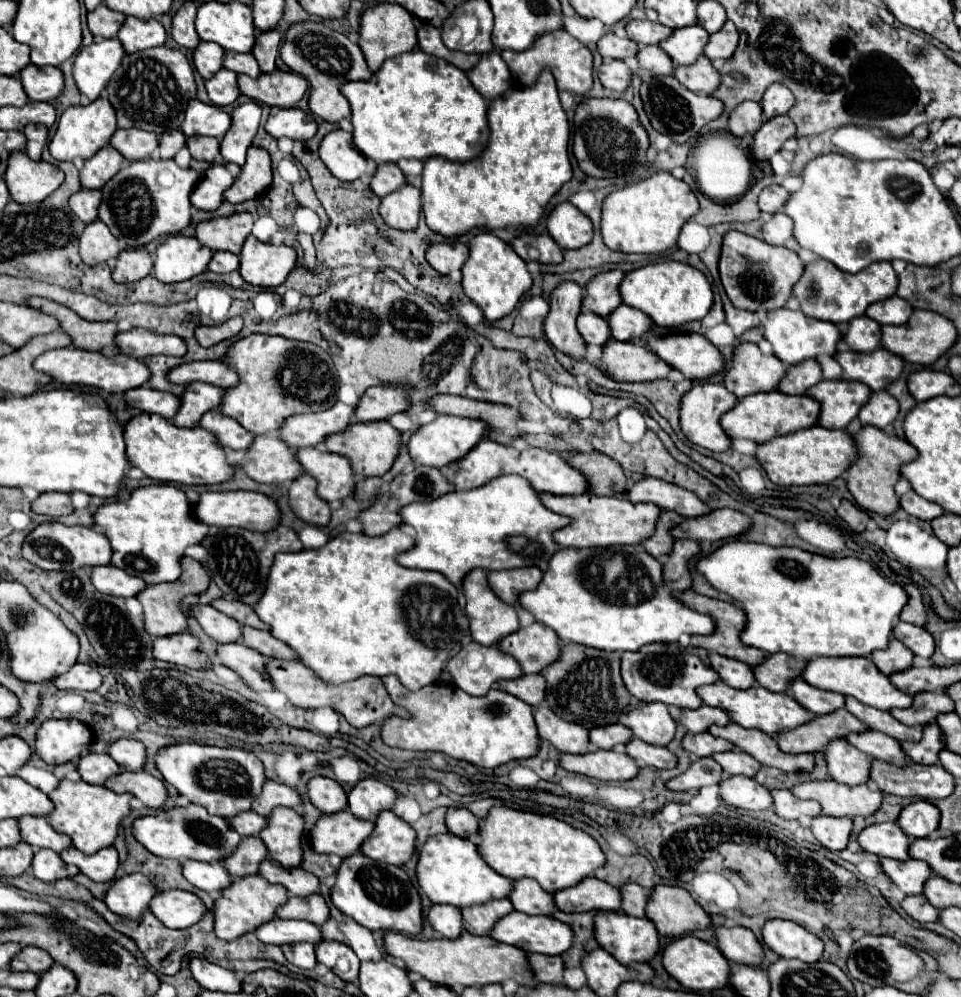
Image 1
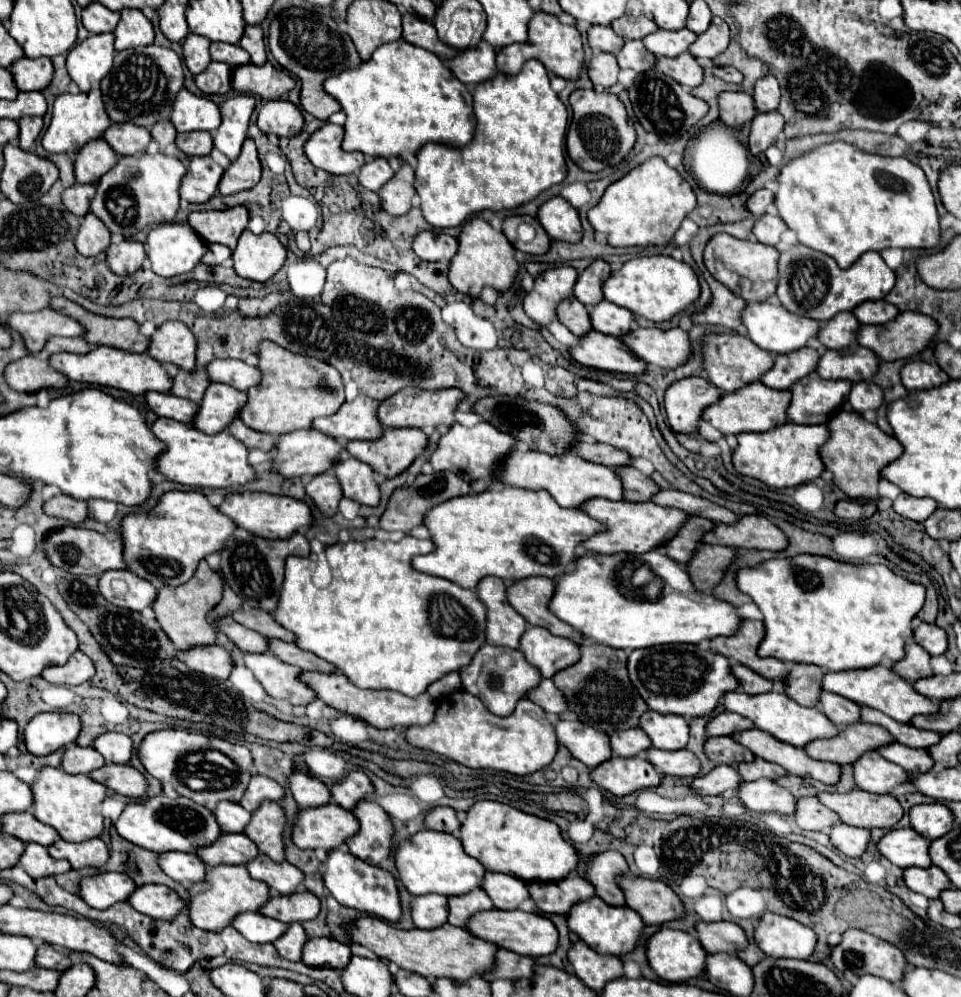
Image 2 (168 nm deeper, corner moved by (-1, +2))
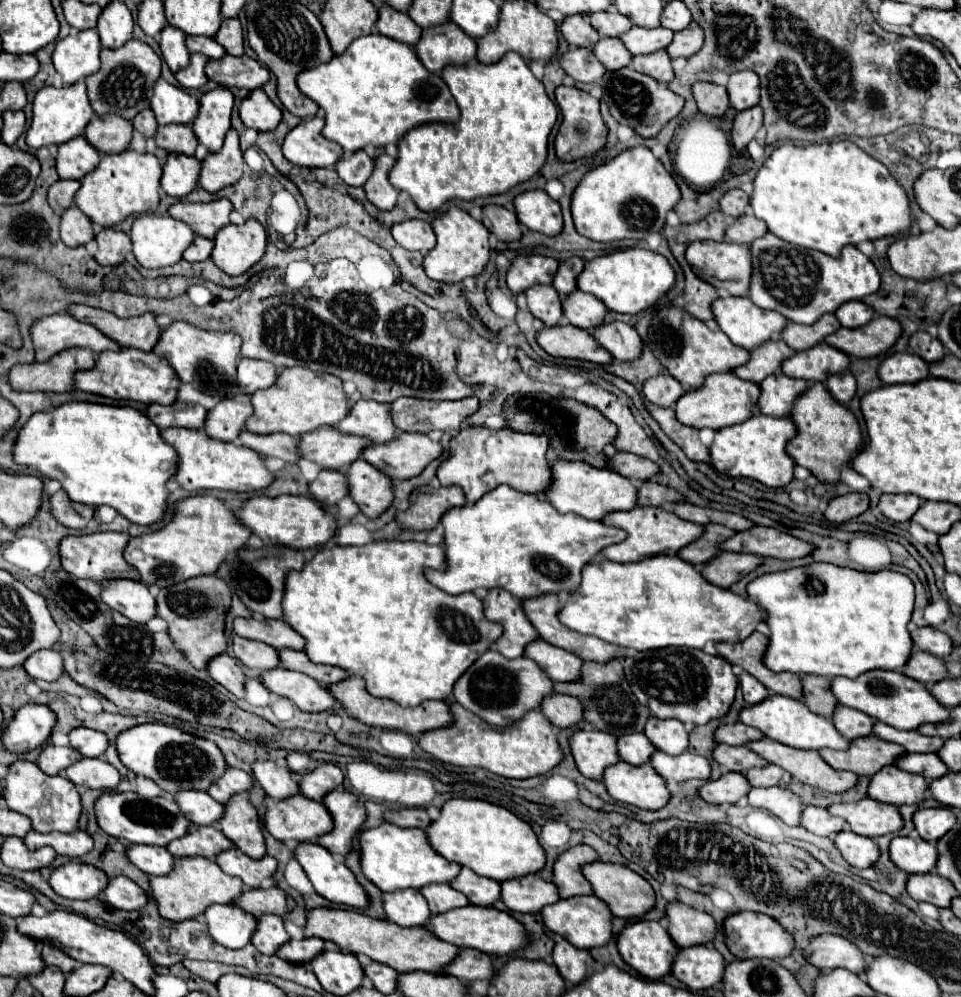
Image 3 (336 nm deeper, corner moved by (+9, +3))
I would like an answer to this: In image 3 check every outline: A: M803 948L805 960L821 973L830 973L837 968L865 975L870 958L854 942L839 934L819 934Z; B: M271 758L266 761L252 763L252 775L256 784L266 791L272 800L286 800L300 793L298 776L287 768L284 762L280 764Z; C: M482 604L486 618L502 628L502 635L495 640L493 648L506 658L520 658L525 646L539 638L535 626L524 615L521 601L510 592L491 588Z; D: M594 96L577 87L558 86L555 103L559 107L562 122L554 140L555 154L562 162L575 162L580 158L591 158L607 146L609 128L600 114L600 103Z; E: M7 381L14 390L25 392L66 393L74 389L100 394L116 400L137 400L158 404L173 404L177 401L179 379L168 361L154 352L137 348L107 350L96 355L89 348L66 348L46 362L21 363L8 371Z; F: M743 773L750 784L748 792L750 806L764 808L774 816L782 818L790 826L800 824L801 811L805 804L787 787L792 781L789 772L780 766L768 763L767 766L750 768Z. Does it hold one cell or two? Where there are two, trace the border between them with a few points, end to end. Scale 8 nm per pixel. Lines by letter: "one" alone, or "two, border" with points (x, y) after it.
A: one
B: one
C: one
D: one
E: two, border (97, 355), (91, 367), (78, 369), (72, 375), (74, 388)
F: two, border (750, 787), (752, 785), (763, 787), (781, 785), (786, 787)

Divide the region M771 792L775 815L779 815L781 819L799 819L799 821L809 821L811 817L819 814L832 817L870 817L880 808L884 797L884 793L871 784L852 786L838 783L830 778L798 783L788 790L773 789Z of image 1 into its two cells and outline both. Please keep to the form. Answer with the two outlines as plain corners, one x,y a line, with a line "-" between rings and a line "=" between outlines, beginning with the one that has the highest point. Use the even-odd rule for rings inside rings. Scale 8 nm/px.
830,778
798,783
788,790
798,799
818,801
822,814
832,817
870,817
880,808
884,797
871,784
852,786
=
773,789
771,792
773,811
781,819
809,821
811,817
822,814
818,801
798,799
787,789

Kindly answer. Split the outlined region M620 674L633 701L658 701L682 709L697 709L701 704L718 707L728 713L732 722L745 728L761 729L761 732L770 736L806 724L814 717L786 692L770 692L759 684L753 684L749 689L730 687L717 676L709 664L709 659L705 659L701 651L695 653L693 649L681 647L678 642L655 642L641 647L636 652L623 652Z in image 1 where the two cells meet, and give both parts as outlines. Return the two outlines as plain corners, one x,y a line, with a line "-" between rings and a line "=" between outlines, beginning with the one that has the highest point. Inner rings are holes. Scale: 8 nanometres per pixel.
678,642
653,643
641,647
636,652
623,652
620,662
620,674
633,701
665,703
682,709
697,709
701,698
696,689
701,685
711,684
720,679
705,655
685,649
=
720,678
711,684
697,687
696,693
701,698
702,704
723,709
732,718
732,722
745,728
761,729
761,732
770,736
776,736
779,732
792,730
798,725
806,724
814,717
809,710
803,709
793,699
793,696
789,696
786,692
770,692
769,689
764,689
759,684
753,684
749,689
735,689

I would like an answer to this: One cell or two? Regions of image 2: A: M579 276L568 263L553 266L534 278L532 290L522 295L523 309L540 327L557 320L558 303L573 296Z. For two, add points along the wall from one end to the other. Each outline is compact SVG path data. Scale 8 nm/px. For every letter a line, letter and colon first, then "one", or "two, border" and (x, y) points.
A: one

